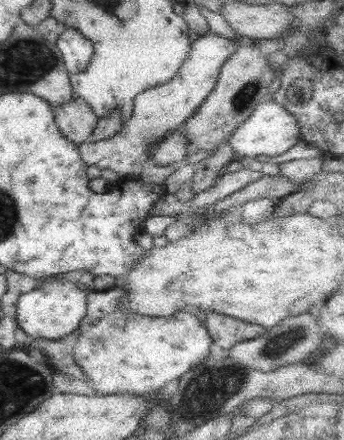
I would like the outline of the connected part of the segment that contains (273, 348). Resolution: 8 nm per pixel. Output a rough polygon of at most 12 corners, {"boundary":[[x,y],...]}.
{"boundary":[[289,315],[227,356],[269,372],[321,346],[317,318]]}

